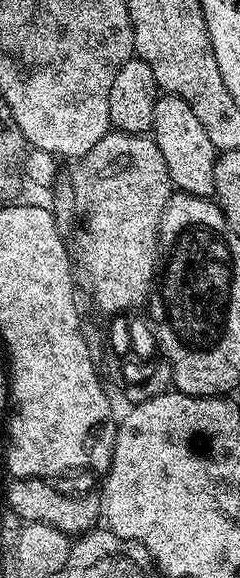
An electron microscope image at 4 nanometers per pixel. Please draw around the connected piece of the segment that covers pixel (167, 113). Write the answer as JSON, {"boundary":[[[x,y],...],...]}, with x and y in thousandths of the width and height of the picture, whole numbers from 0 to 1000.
{"boundary":[[[654,166],[629,235],[650,246],[658,261],[675,261],[675,275],[692,275],[708,310],[746,332],[863,343],[896,336],[892,282],[908,260],[892,254],[892,247],[875,247],[875,234],[858,234],[842,213],[825,213],[825,199],[792,192],[792,178],[775,178],[754,168]]]}

